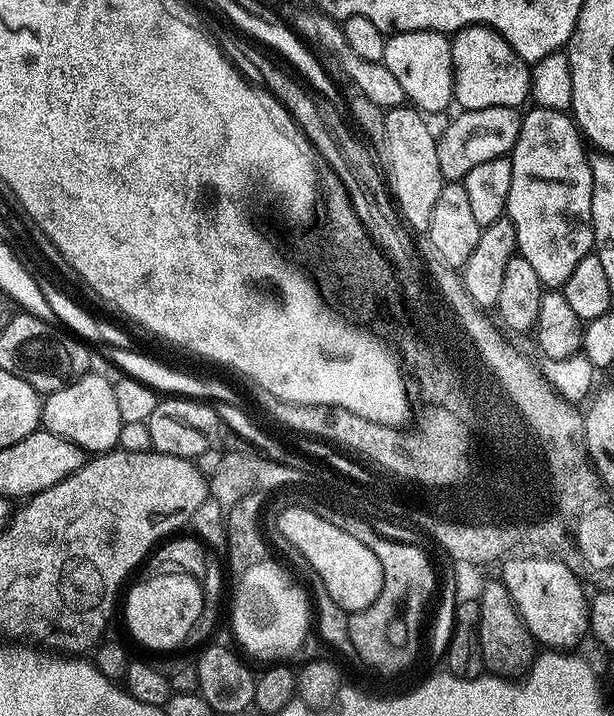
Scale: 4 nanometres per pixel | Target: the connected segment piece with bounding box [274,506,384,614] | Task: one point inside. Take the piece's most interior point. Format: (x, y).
(353, 577)

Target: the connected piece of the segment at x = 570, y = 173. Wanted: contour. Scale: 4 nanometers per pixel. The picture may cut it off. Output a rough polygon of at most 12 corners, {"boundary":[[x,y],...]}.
{"boundary":[[568,112],[523,113],[507,216],[545,289],[593,255]]}

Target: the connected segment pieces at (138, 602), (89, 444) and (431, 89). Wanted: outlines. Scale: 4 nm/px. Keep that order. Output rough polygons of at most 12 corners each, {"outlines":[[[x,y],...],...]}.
{"outlines":[[[158,574],[127,589],[128,632],[164,654],[203,606],[201,581]],[[111,379],[47,393],[43,431],[88,454],[113,451],[121,423]],[[393,32],[382,61],[425,114],[453,107],[452,42]]]}

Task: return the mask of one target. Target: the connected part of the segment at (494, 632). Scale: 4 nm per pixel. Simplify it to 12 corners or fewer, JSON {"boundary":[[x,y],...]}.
{"boundary":[[503,582],[485,583],[480,645],[491,675],[515,681],[538,645]]}

